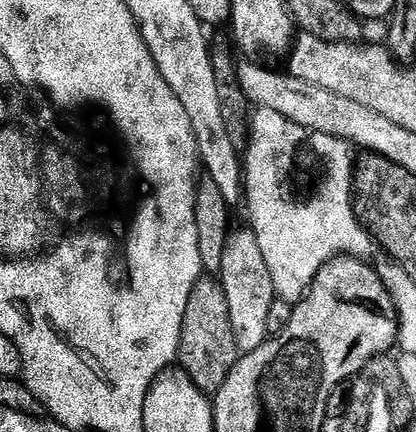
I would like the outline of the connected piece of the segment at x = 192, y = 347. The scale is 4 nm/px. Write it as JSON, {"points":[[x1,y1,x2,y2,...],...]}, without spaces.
{"points":[[200,277,192,285,180,330,179,354,184,374,205,393,215,393,236,364,238,348,228,321,228,302,215,278]]}

